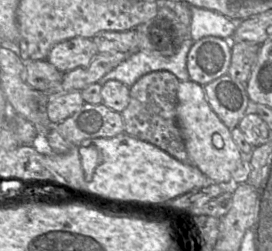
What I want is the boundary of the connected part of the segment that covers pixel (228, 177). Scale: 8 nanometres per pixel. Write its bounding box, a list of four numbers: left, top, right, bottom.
[176,80,244,185]

